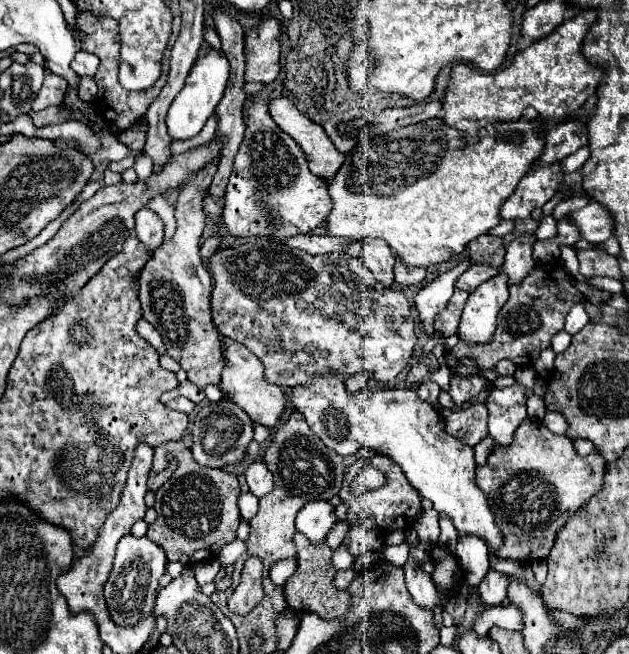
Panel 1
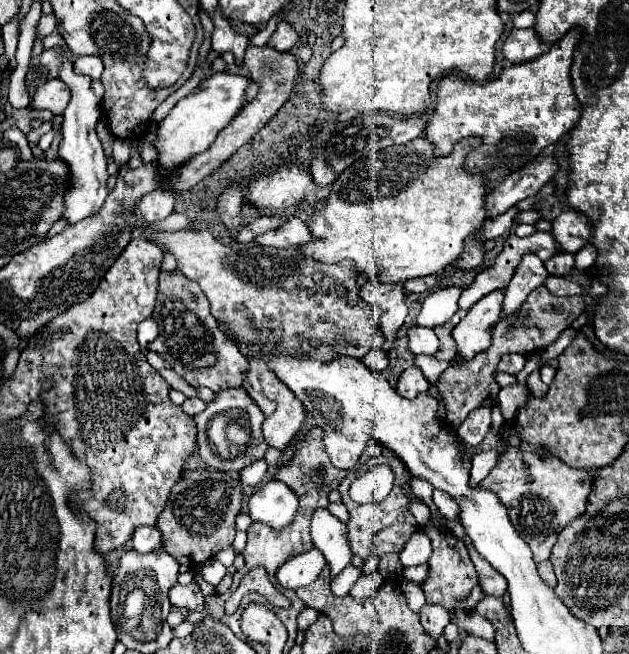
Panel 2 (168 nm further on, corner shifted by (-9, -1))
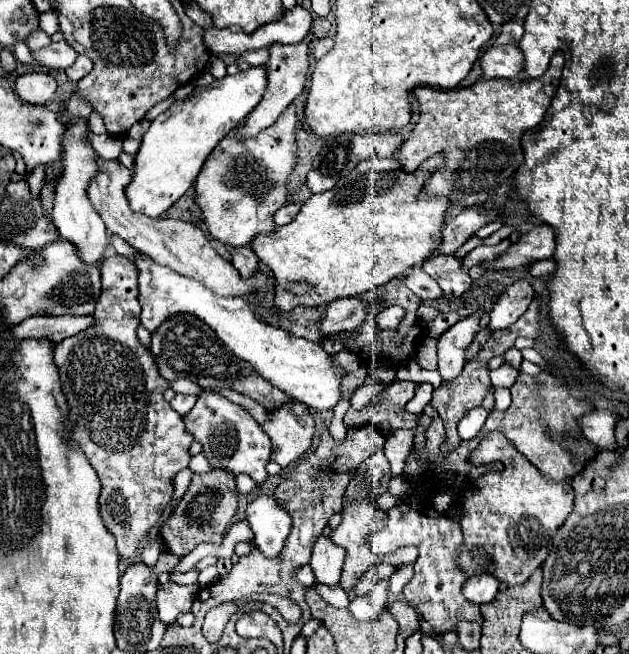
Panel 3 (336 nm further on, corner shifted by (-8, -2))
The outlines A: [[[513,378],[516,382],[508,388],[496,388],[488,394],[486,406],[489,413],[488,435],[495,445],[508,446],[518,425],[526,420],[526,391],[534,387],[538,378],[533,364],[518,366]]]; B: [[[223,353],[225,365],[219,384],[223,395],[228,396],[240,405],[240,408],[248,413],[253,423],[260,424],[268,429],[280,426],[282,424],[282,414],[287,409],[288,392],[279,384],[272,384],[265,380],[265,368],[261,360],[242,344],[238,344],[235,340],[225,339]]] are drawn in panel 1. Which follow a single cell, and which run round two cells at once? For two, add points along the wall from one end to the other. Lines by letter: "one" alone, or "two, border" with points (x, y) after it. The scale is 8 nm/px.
A: one
B: one

